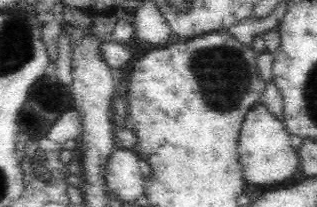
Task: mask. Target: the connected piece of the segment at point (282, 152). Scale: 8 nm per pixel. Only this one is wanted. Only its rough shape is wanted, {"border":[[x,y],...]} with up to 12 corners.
{"border":[[256,103],[237,154],[250,184],[276,184],[299,170],[280,118]]}

